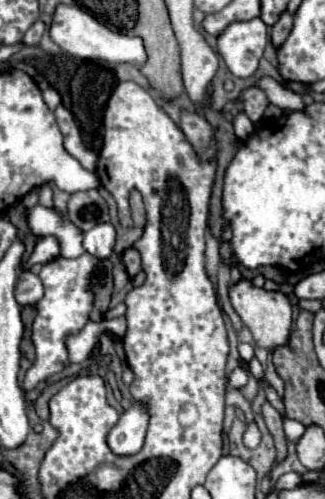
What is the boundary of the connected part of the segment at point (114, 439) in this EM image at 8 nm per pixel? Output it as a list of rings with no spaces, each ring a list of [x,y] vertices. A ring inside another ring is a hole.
[[[135,402],[131,408],[127,408],[117,426],[109,432],[109,446],[115,454],[127,456],[127,454],[137,454],[143,446],[145,432],[149,424],[149,412],[147,406],[141,402]]]

